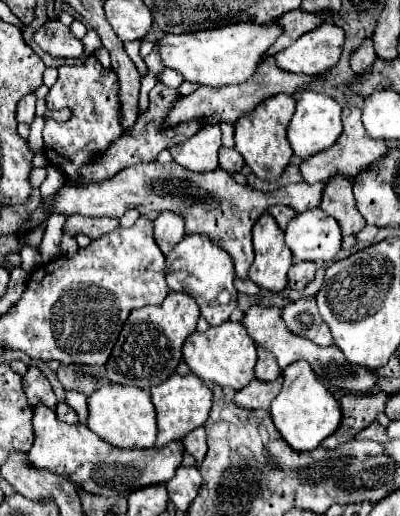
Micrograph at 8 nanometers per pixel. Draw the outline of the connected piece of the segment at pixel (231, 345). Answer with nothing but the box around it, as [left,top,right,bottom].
[183,321,257,389]

